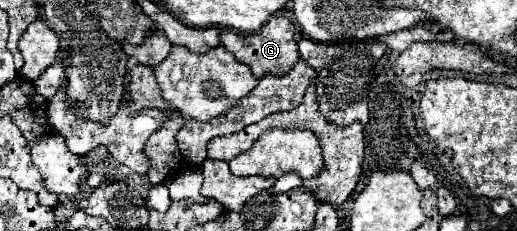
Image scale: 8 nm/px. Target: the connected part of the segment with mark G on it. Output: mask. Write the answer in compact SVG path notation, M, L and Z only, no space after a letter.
M272 16L270 22L252 36L238 36L232 30L222 30L220 32L220 44L228 52L232 52L238 62L250 66L250 70L256 78L262 78L264 74L280 76L280 74L288 72L300 60L298 46L296 46L296 28L286 16Z

